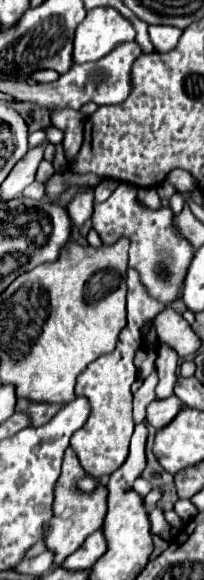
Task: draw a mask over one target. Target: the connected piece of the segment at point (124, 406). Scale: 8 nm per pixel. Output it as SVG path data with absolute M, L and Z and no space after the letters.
M128 269L128 323L120 333L118 345L112 353L100 355L96 361L88 365L88 369L78 377L76 383L76 397L86 397L90 401L90 417L78 433L74 433L70 445L76 451L80 465L86 473L94 477L112 475L128 457L128 445L134 431L132 421L132 383L136 381L136 367L134 367L134 355L138 349L142 349L142 327L158 313L162 313L166 307L176 309L178 313L186 311L186 305L182 303L182 297L176 297L172 303L164 305L158 299L150 297L146 287L140 281L140 275L136 269Z

